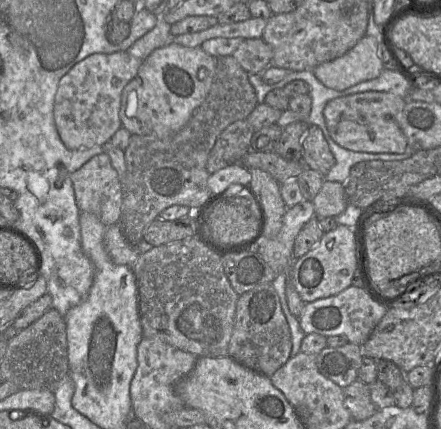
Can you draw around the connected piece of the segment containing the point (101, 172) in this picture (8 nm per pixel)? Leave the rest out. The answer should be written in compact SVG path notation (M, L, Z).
M106 151L93 156L71 179L81 212L95 214L106 226L119 223L123 186Z

